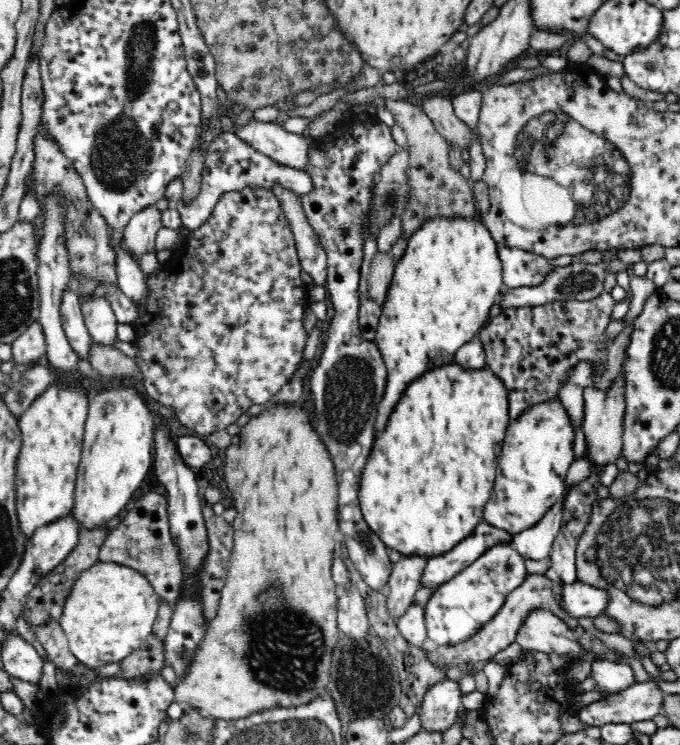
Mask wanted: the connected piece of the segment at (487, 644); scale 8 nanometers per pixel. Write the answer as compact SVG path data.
M527 572L522 579L522 582L506 595L505 601L502 603L500 610L482 626L476 634L473 634L468 640L456 646L439 646L436 650L430 651L430 659L442 668L448 668L450 665L475 664L479 661L488 661L491 656L500 652L508 644L512 644L516 640L518 630L530 616L530 612L538 610L547 610L555 615L562 614L556 596L554 595L554 586L556 579L551 572L534 573Z

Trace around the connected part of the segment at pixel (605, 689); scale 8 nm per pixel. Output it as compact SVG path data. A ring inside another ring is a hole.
M609 661L592 663L589 674L594 691L603 699L608 696L625 692L636 683L632 668L626 664L614 664Z

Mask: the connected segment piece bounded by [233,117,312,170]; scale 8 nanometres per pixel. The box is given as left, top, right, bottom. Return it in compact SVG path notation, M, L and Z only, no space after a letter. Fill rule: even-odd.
M254 117L248 120L248 122L244 122L242 125L236 125L233 133L254 150L257 150L280 163L300 170L302 170L303 166L306 164L307 146L312 140L310 136L305 138L305 136L302 136L301 134L293 134L284 131L282 126L277 123L258 120Z

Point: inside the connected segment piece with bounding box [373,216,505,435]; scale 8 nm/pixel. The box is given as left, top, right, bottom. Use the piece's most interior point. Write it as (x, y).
(443, 286)

